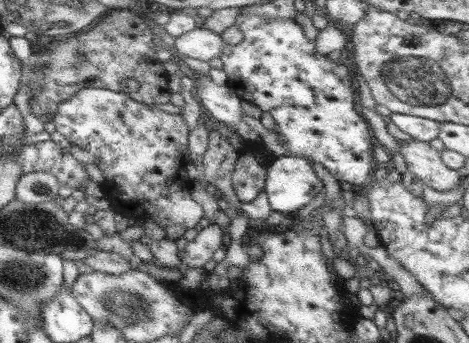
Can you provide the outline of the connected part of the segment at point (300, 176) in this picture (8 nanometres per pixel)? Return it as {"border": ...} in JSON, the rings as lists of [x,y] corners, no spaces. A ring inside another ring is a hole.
{"border":[[[280,156],[270,162],[264,190],[271,211],[285,216],[295,214],[322,189],[311,164],[299,157]]]}

